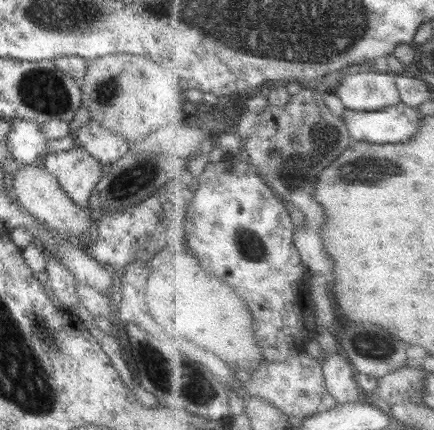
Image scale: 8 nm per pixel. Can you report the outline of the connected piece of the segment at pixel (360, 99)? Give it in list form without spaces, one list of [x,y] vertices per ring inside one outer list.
[[[390,72],[348,74],[334,91],[346,108],[379,112],[403,102],[397,76]]]

